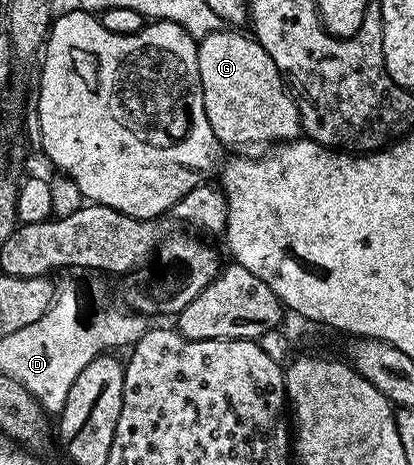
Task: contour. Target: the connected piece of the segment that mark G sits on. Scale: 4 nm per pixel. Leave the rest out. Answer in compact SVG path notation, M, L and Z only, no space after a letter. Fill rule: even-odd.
M228 27L216 29L198 41L194 64L200 72L202 83L202 103L206 111L206 119L210 119L210 127L220 140L221 146L228 145L264 145L294 141L301 136L300 112L296 100L284 80L283 73L266 55L266 51L255 37L244 31L233 31Z

